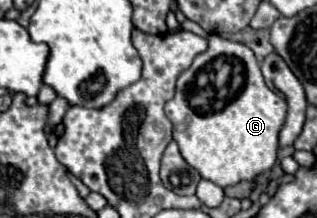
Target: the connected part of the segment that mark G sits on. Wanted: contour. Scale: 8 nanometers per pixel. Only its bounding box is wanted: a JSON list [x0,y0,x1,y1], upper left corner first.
[165,34,285,188]

